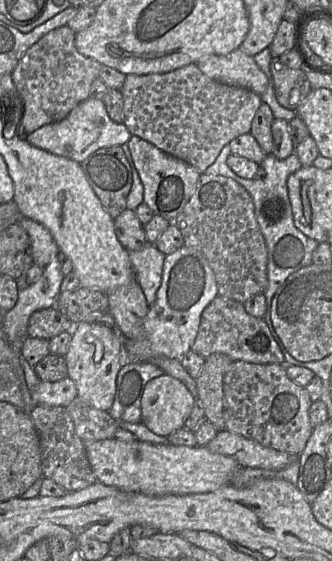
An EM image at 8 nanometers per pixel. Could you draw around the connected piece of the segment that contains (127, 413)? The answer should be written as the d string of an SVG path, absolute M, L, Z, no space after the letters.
M129 362L123 365L116 378L116 392L108 411L115 420L140 423L141 397L145 385L164 371L150 362Z

